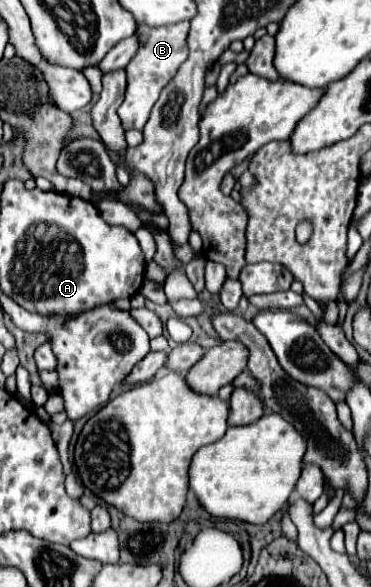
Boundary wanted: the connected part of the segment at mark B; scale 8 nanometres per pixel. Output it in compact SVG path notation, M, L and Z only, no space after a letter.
M178 22L178 24L170 24L170 26L158 26L158 28L138 26L140 48L138 48L136 56L130 60L130 64L126 66L126 72L128 72L126 100L118 108L118 116L122 120L124 130L128 130L128 128L142 130L144 128L144 124L150 116L150 110L152 110L154 102L158 100L160 90L168 84L168 80L176 74L176 70L188 56L188 46L186 46L188 28L190 28L188 22Z

